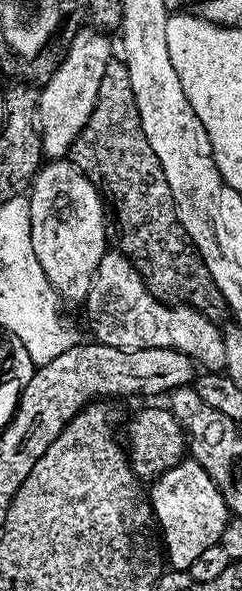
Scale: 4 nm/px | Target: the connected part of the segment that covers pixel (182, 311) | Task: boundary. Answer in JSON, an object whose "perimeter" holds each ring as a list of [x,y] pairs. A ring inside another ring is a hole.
{"perimeter":[[[108,249],[103,255],[101,264],[97,264],[97,272],[93,276],[93,284],[87,293],[85,303],[87,322],[95,329],[94,341],[103,342],[118,350],[140,350],[141,348],[173,348],[177,352],[185,352],[204,371],[219,372],[225,364],[225,340],[222,329],[210,322],[208,315],[202,310],[182,304],[168,304],[160,298],[154,298],[143,277],[135,270],[135,265],[118,249]]]}

